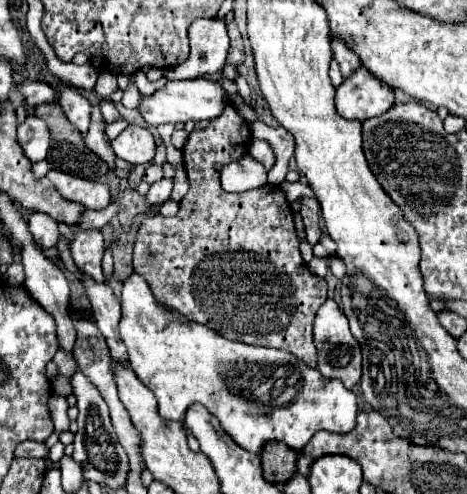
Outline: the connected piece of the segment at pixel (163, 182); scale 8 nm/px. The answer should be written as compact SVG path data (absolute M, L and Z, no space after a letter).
M160 179L152 183L146 199L150 205L162 205L170 197L170 191L172 191L172 179Z

